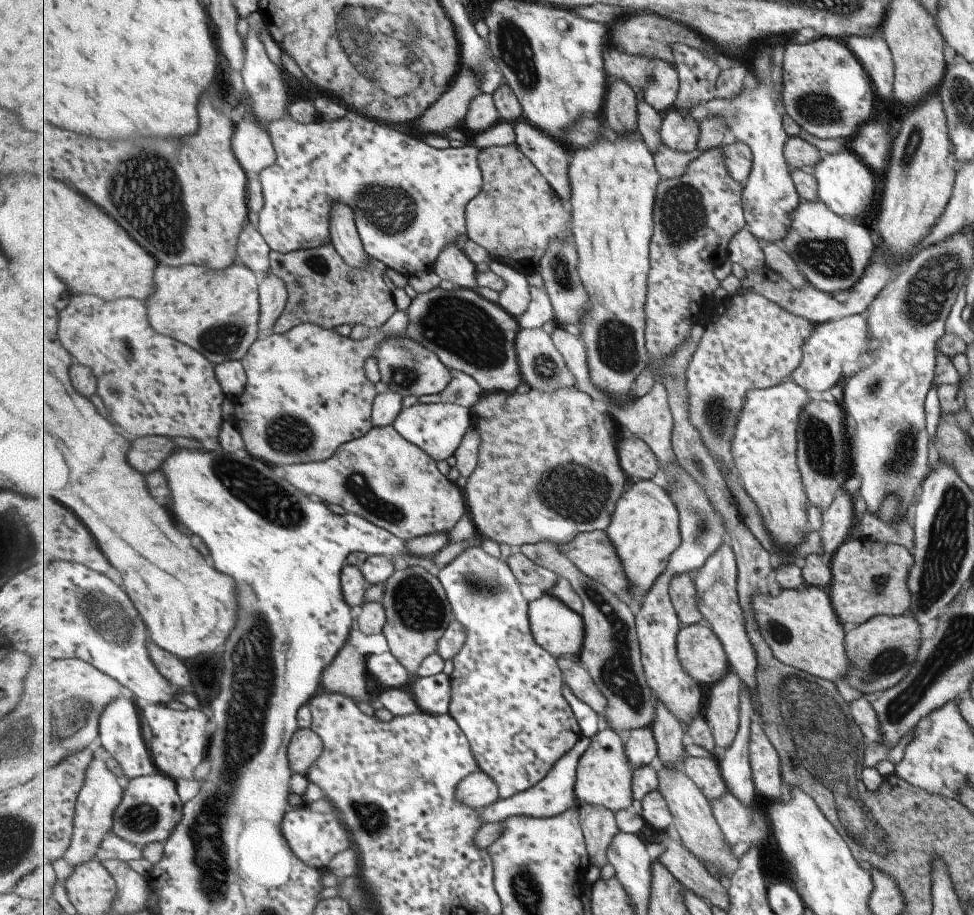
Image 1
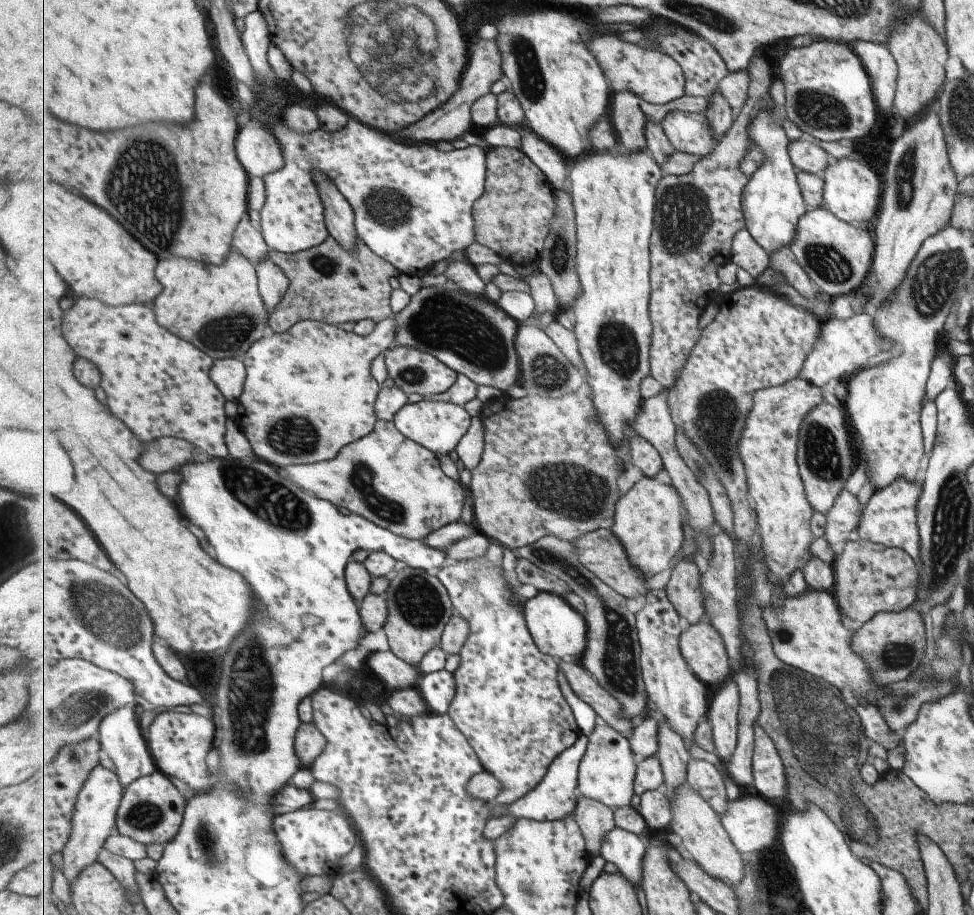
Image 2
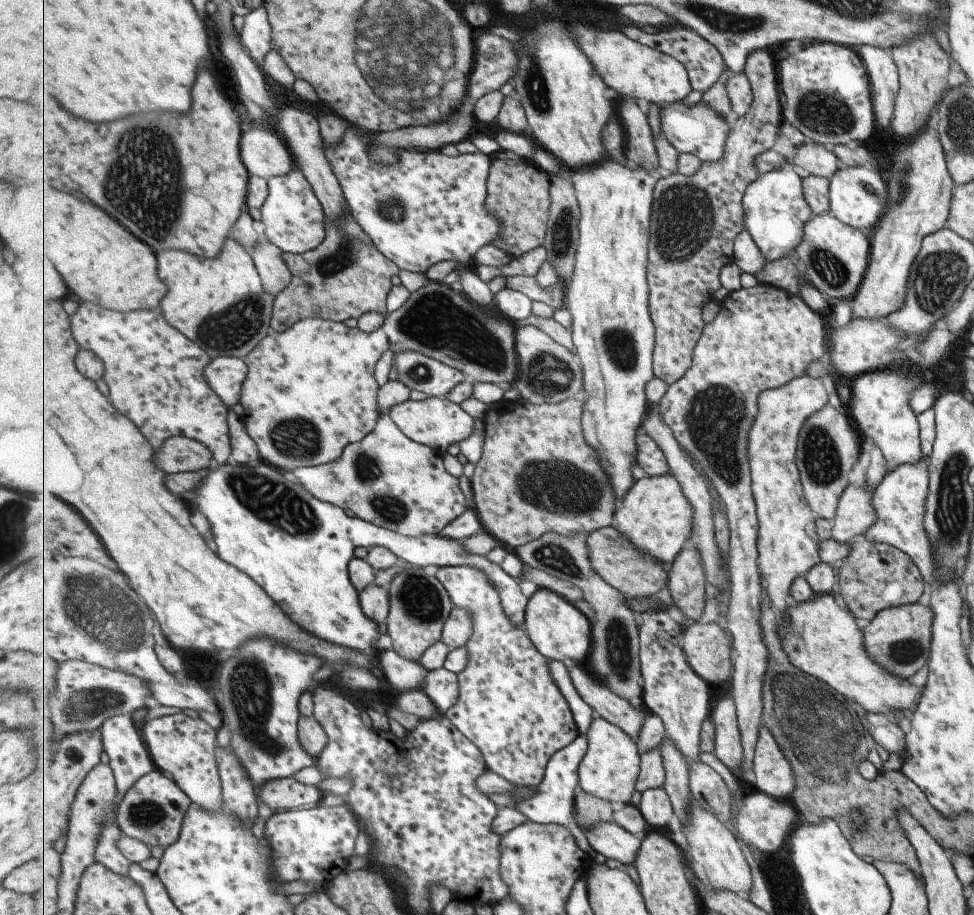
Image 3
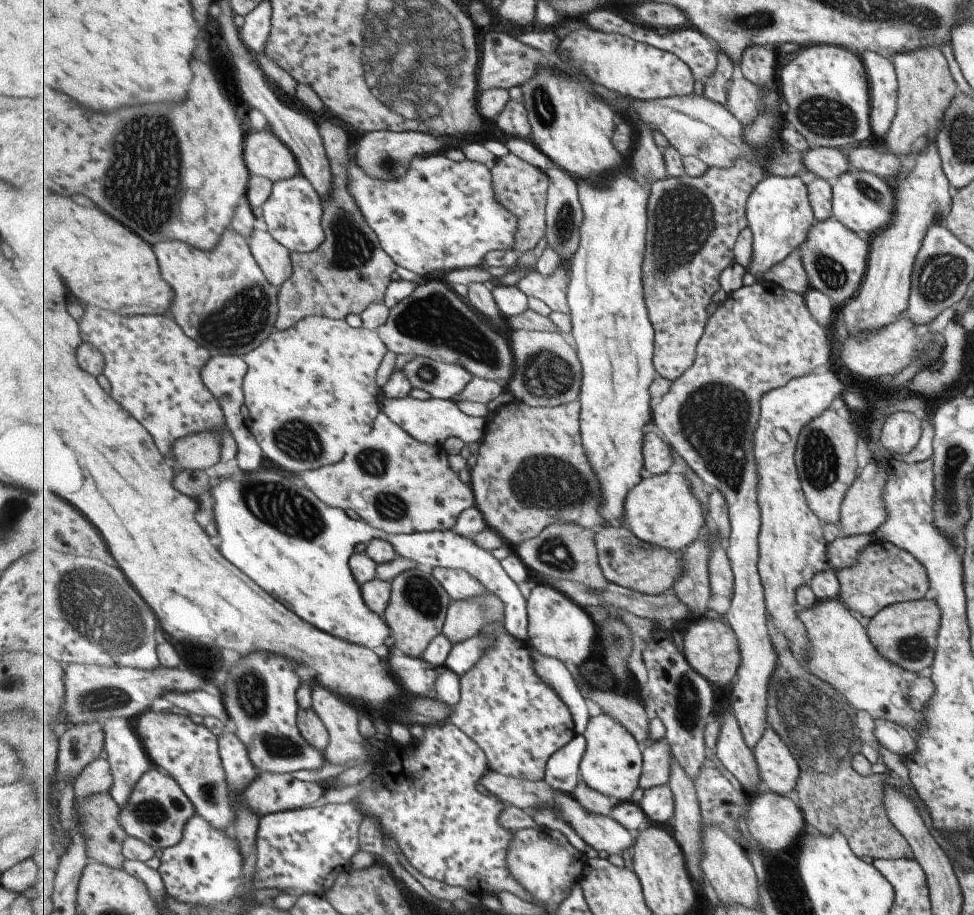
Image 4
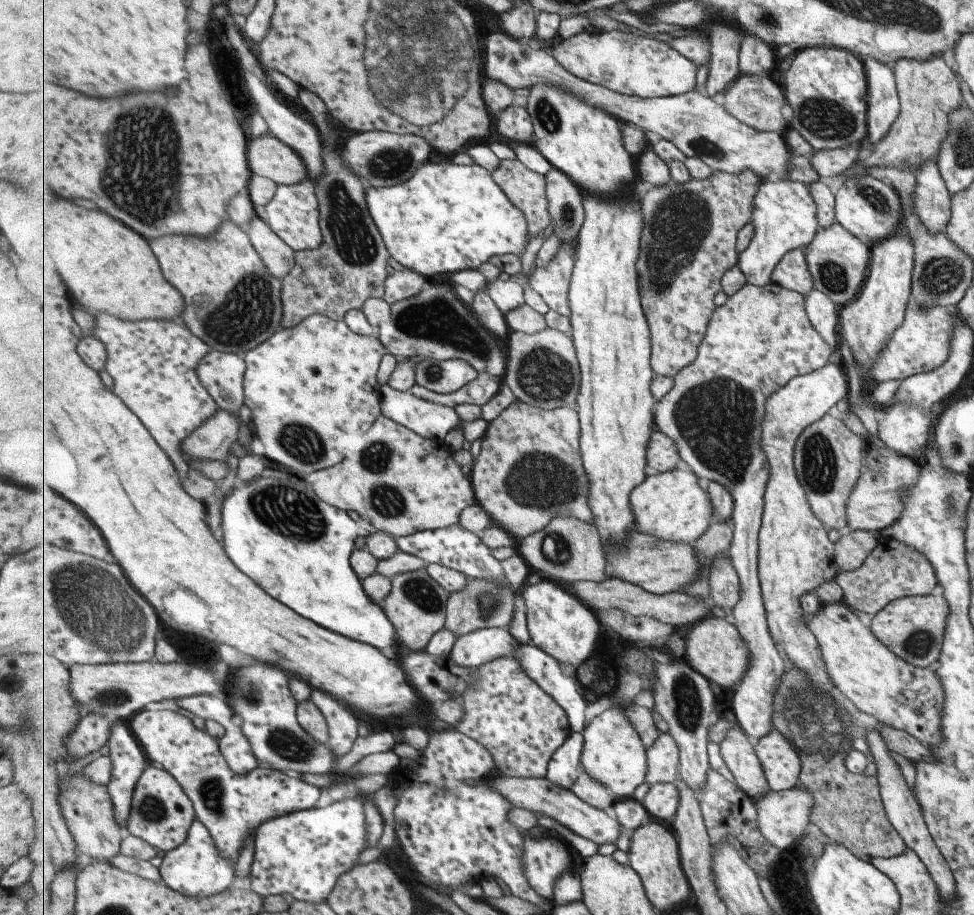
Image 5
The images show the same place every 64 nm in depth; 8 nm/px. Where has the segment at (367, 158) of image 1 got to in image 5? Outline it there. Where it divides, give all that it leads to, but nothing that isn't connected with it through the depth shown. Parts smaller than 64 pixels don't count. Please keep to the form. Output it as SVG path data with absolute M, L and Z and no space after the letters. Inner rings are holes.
M434 157L425 162L409 182L391 188L368 188L365 194L369 212L392 258L405 269L423 274L429 281L461 270L478 270L485 262L490 262L492 256L520 256L530 241L525 212L509 200L492 172L475 162L470 166L457 165L450 158ZM311 178L303 180L297 186L279 185L277 196L266 206L266 215L267 222L275 234L296 252L319 248L324 242L324 233L320 225L320 200L316 183Z

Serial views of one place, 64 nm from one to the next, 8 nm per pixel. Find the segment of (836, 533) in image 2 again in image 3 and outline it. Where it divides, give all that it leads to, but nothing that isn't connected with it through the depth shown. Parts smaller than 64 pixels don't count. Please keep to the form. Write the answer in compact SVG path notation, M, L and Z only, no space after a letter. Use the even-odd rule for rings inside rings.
M866 480L862 486L851 486L845 488L836 504L833 514L831 539L835 545L850 542L853 530L861 530L861 534L867 532L867 528L875 522L875 512L871 508L871 496L875 488L867 488Z

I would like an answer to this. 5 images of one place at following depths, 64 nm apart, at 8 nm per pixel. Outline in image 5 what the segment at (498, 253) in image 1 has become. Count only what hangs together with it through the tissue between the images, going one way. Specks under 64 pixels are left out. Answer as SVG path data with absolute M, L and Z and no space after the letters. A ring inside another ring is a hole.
M519 159L502 160L501 166L492 172L497 184L509 196L509 200L525 212L529 224L529 240L545 235L553 220L549 212L548 180L539 172L533 172Z

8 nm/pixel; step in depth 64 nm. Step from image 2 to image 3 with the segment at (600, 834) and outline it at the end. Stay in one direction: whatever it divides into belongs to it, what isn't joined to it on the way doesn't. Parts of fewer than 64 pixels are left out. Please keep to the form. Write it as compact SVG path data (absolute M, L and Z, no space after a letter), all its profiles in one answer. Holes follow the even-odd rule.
M580 786L576 790L575 807L577 812L579 812L579 822L581 822L578 825L580 828L587 828L587 833L595 824L613 821L616 811L615 804L585 792Z

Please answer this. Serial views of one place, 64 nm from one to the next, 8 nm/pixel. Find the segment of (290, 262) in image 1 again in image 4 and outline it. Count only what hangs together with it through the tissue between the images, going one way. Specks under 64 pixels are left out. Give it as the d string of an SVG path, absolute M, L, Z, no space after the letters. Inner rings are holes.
M321 120L321 136L331 170L335 176L333 182L333 192L327 200L322 200L324 216L322 225L326 234L326 239L317 250L307 253L291 253L293 260L293 274L283 282L279 288L279 316L277 317L277 329L287 331L288 328L295 327L300 320L307 319L309 316L325 316L330 319L346 320L349 314L361 314L365 312L373 302L383 302L385 292L391 284L391 276L397 270L397 263L385 252L385 248L379 242L379 236L375 230L367 224L357 200L349 192L349 161L351 144L349 143L349 134L347 130L337 122L337 120Z

